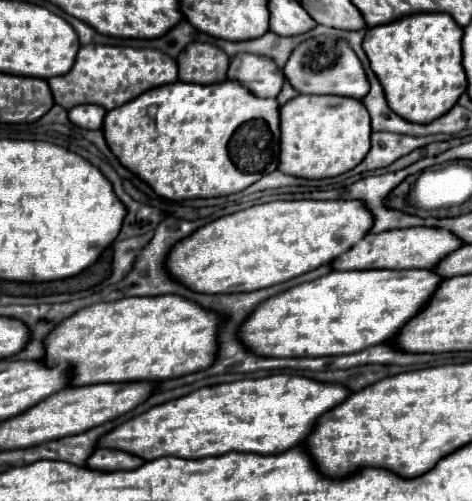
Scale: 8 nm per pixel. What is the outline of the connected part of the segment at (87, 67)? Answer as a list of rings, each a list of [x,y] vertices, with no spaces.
[[[87,44],[79,50],[75,66],[67,74],[49,78],[47,82],[55,102],[65,110],[71,110],[79,104],[99,104],[107,110],[113,110],[155,86],[177,82],[177,62],[155,48]]]

